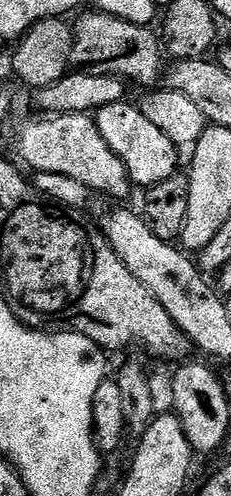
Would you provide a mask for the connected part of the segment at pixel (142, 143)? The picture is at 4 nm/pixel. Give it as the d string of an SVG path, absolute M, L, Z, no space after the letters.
M124 99L117 103L109 103L109 107L101 107L96 109L93 116L95 118L95 126L97 131L101 131L101 136L105 138L105 143L109 143L109 147L113 147L113 155L117 155L117 159L121 159L121 163L125 163L128 175L131 176L132 186L150 187L157 183L163 183L169 178L176 176L179 165L180 146L173 143L173 139L169 139L169 135L165 135L165 131L161 131L161 127L157 127L149 118L142 108L139 109L135 105L130 105L130 100Z

